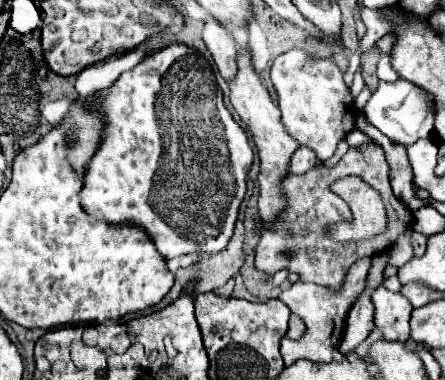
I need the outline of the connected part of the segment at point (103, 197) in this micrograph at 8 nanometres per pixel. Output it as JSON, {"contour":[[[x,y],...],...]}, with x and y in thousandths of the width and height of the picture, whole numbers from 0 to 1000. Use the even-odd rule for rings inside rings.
{"contour":[[[380,111],[362,132],[348,132],[344,142],[335,142],[312,174],[303,174],[299,184],[267,200],[267,211],[245,237],[222,242],[222,279],[227,279],[227,295],[240,305],[245,332],[236,337],[236,363],[227,374],[227,389],[204,416],[200,442],[191,453],[191,489],[182,500],[187,547],[222,584],[240,584],[240,589],[267,589],[267,584],[317,589],[339,616],[348,647],[357,653],[357,663],[371,679],[398,679],[398,674],[407,671],[454,666],[483,671],[499,661],[524,616],[533,558],[537,558],[537,542],[542,542],[546,516],[551,516],[555,453],[564,442],[569,389],[564,389],[564,368],[560,368],[555,342],[506,284],[501,242],[497,242],[497,232],[492,232],[492,221],[483,211],[483,195],[479,195],[479,179],[470,174],[470,163],[447,137],[438,137],[429,121],[420,121],[411,111]]]}

